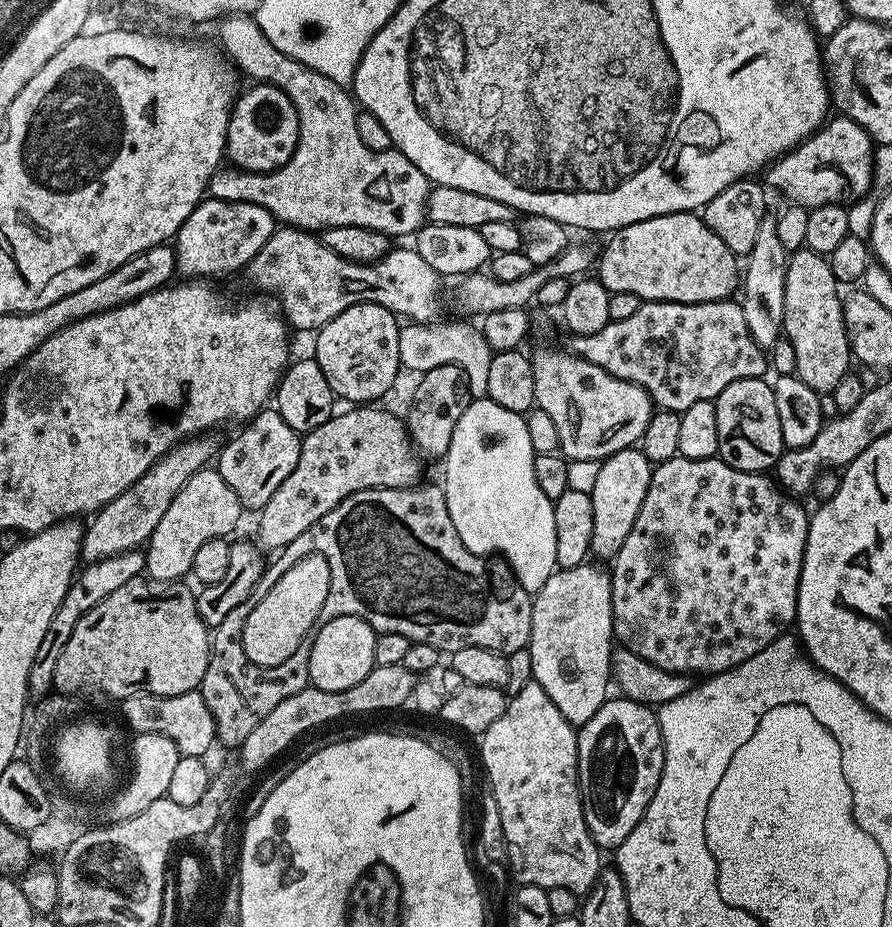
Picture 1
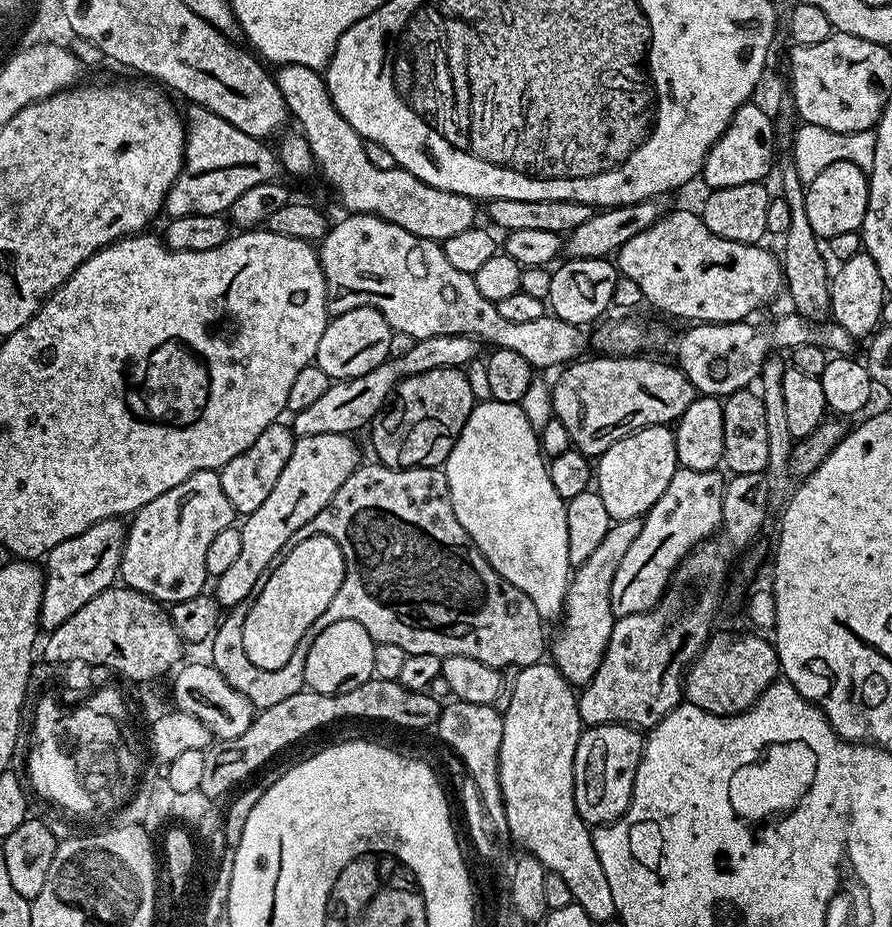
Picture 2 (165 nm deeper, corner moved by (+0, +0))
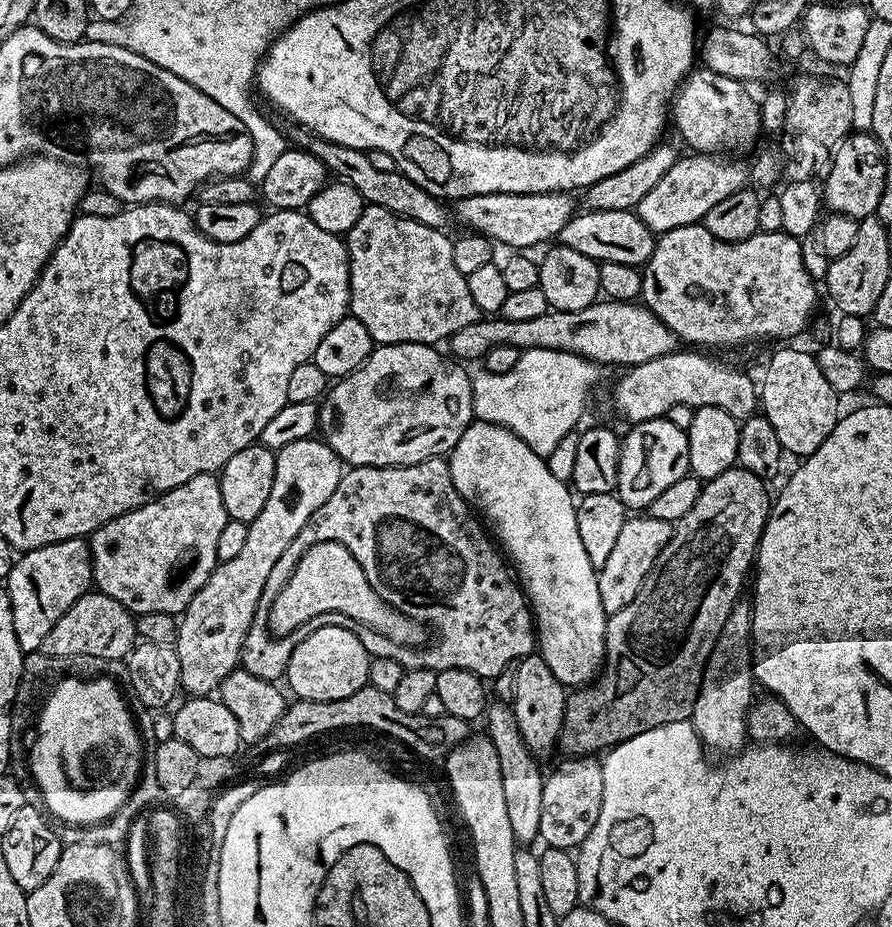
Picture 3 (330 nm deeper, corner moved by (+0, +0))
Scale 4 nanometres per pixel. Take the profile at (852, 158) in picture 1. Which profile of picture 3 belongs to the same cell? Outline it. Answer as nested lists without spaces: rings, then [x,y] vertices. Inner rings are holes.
[[[700,66],[685,77],[670,104],[670,116],[693,153],[715,155],[722,148],[742,152],[753,146],[761,135],[759,101],[746,90],[747,85]]]

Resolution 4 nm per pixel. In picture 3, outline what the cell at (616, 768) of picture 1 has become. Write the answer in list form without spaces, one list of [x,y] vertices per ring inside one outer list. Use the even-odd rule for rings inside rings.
[[[592,756],[561,759],[561,764],[544,778],[542,822],[539,839],[549,848],[579,849],[580,843],[594,830],[598,810],[602,810],[602,763]]]

